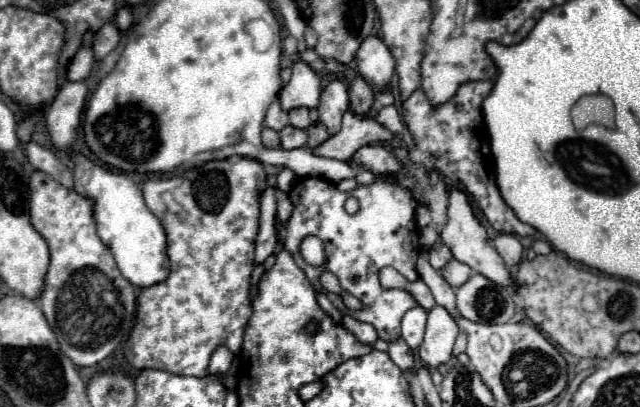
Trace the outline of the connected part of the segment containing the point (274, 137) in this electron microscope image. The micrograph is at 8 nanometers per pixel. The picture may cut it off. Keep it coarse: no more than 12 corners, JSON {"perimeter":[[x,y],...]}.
{"perimeter":[[267,128],[261,140],[267,148],[279,148],[279,132]]}

